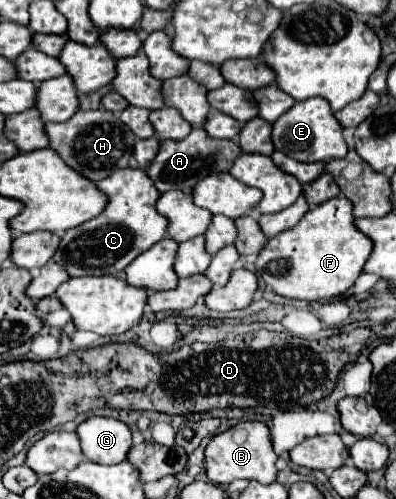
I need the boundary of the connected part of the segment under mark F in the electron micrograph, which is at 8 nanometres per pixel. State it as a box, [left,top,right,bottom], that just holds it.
[256,195,372,301]

